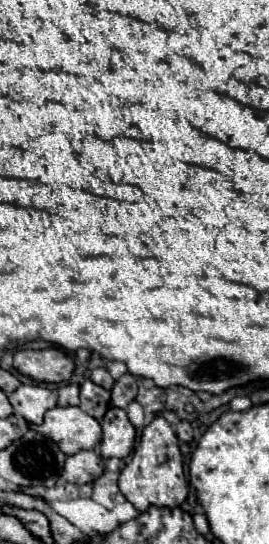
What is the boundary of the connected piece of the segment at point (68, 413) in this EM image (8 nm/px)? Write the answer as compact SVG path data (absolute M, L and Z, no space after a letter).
M55 407L45 413L41 425L29 425L33 431L49 437L65 455L83 449L95 449L101 439L101 425L79 407Z

